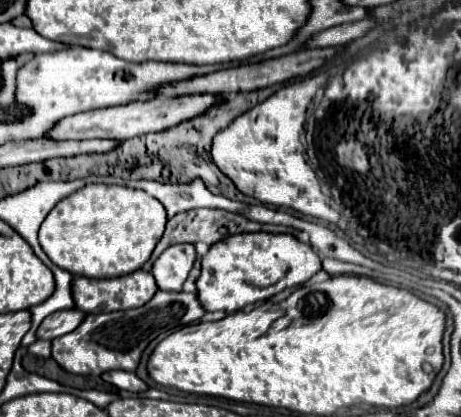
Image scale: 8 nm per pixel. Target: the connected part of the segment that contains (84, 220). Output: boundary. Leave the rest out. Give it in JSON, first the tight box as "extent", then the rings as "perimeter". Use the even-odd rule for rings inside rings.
{"extent":[40,185,166,279],"perimeter":[[[86,185],[62,199],[40,227],[40,245],[54,265],[90,279],[138,271],[152,255],[166,225],[166,211],[146,191],[118,185]]]}

